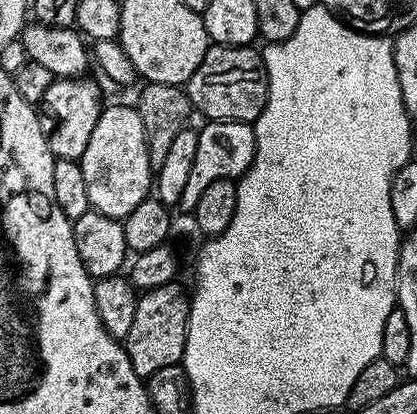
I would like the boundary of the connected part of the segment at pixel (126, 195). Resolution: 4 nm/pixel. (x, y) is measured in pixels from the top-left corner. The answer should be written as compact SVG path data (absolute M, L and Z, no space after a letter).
M113 104L110 106L102 107L99 114L99 122L95 122L95 130L91 130L91 139L87 142L87 150L83 150L81 159L79 161L81 169L83 170L83 179L87 182L87 198L89 199L90 209L104 216L110 216L116 220L124 221L127 214L131 214L131 210L135 210L135 206L139 206L139 202L143 202L151 192L155 184L155 169L151 166L151 162L147 158L147 138L143 130L143 118L139 118L136 107L125 104Z

